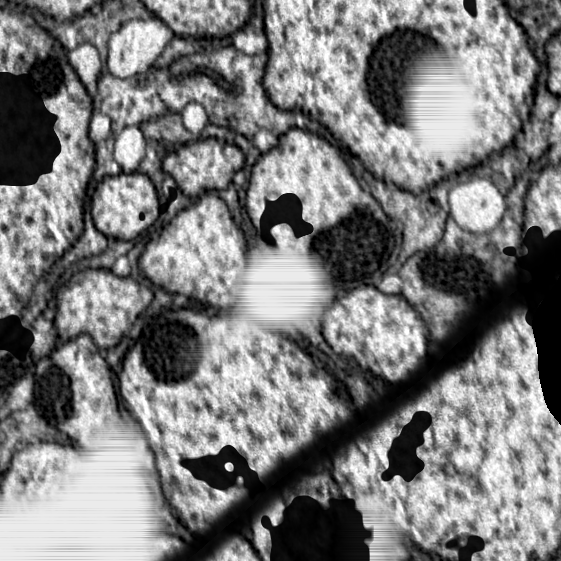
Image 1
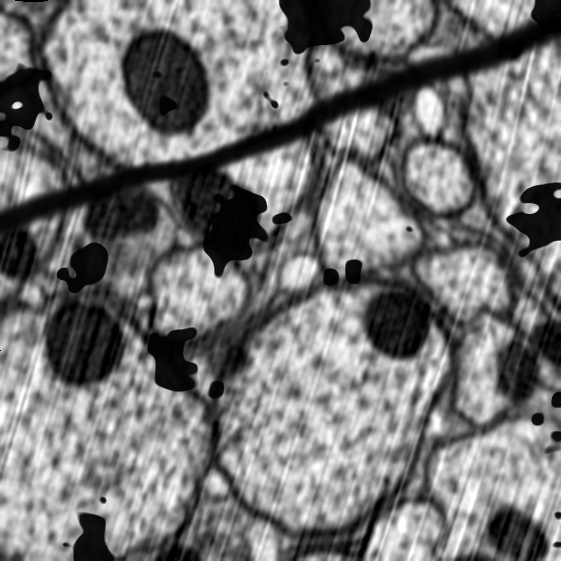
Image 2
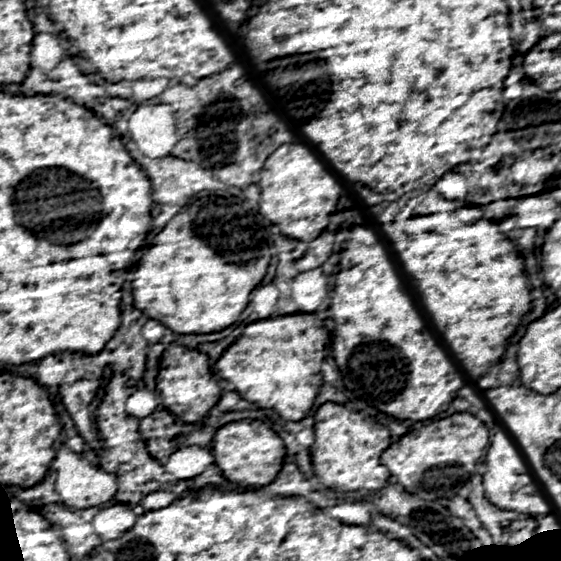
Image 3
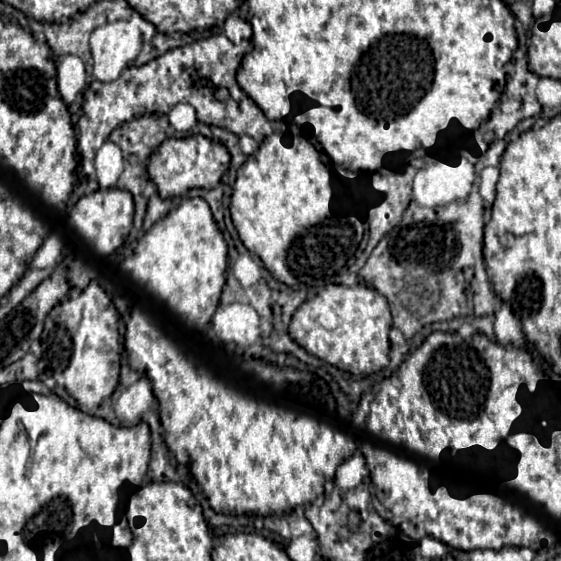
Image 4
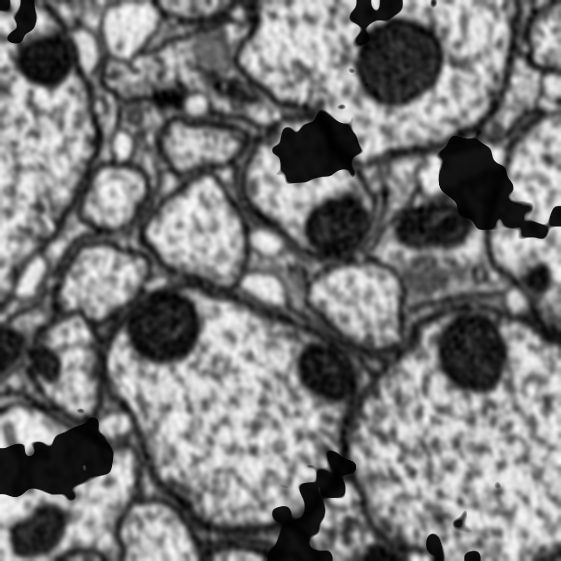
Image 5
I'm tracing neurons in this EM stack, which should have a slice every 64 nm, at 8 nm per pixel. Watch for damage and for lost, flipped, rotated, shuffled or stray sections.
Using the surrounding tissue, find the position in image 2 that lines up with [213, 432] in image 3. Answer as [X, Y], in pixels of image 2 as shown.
[408, 143]

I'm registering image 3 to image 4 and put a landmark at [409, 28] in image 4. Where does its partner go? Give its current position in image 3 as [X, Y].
[7, 202]

